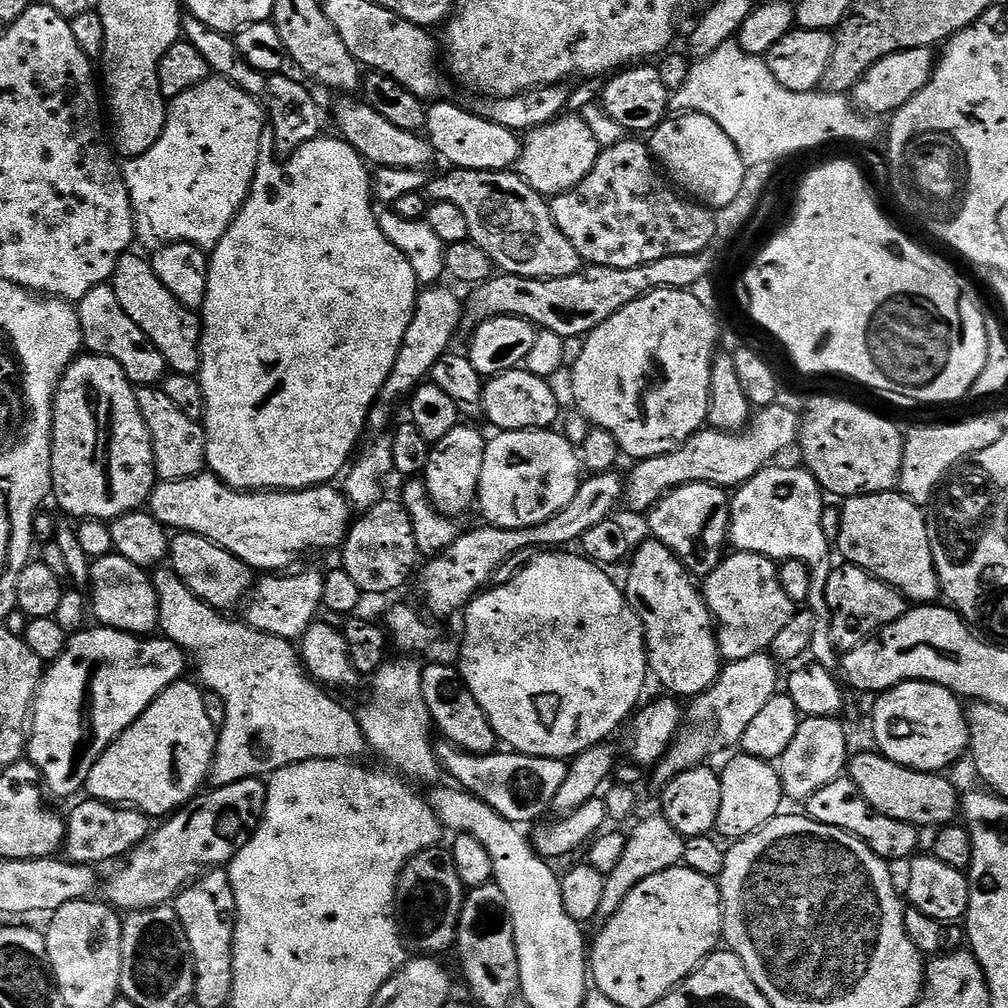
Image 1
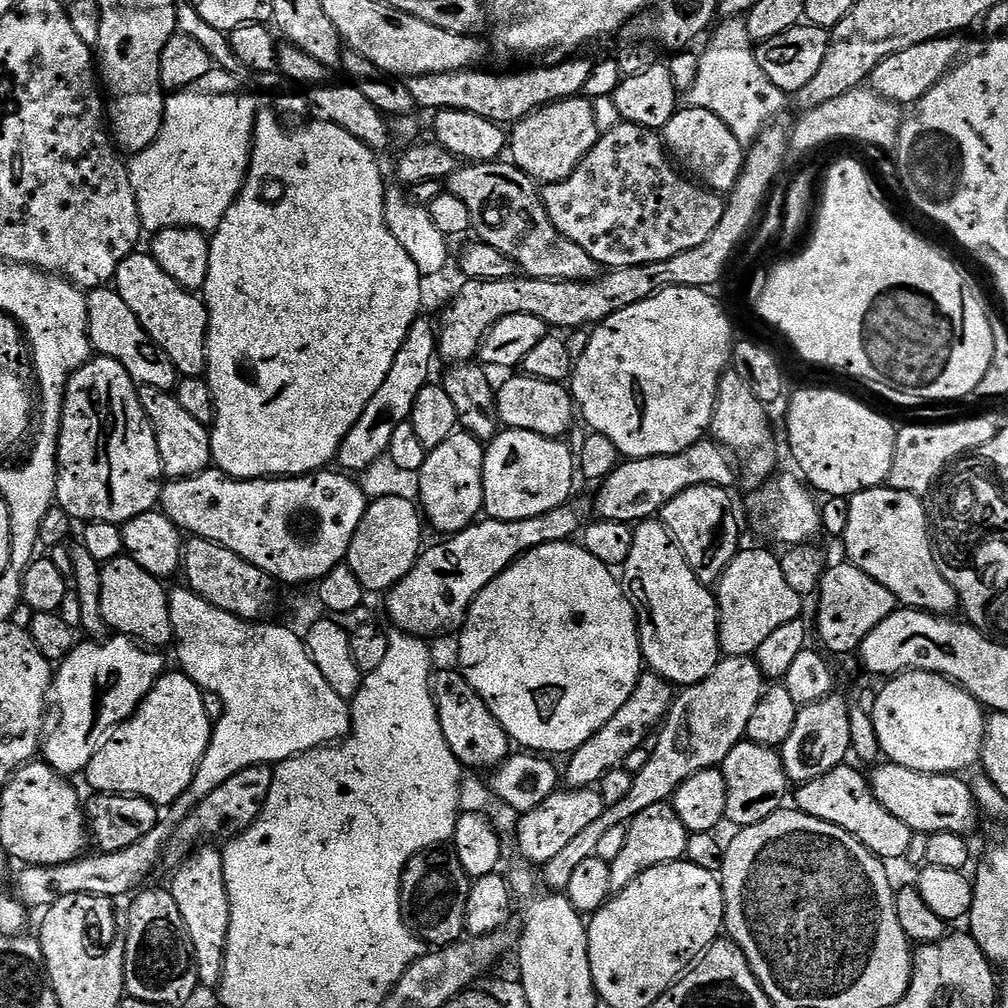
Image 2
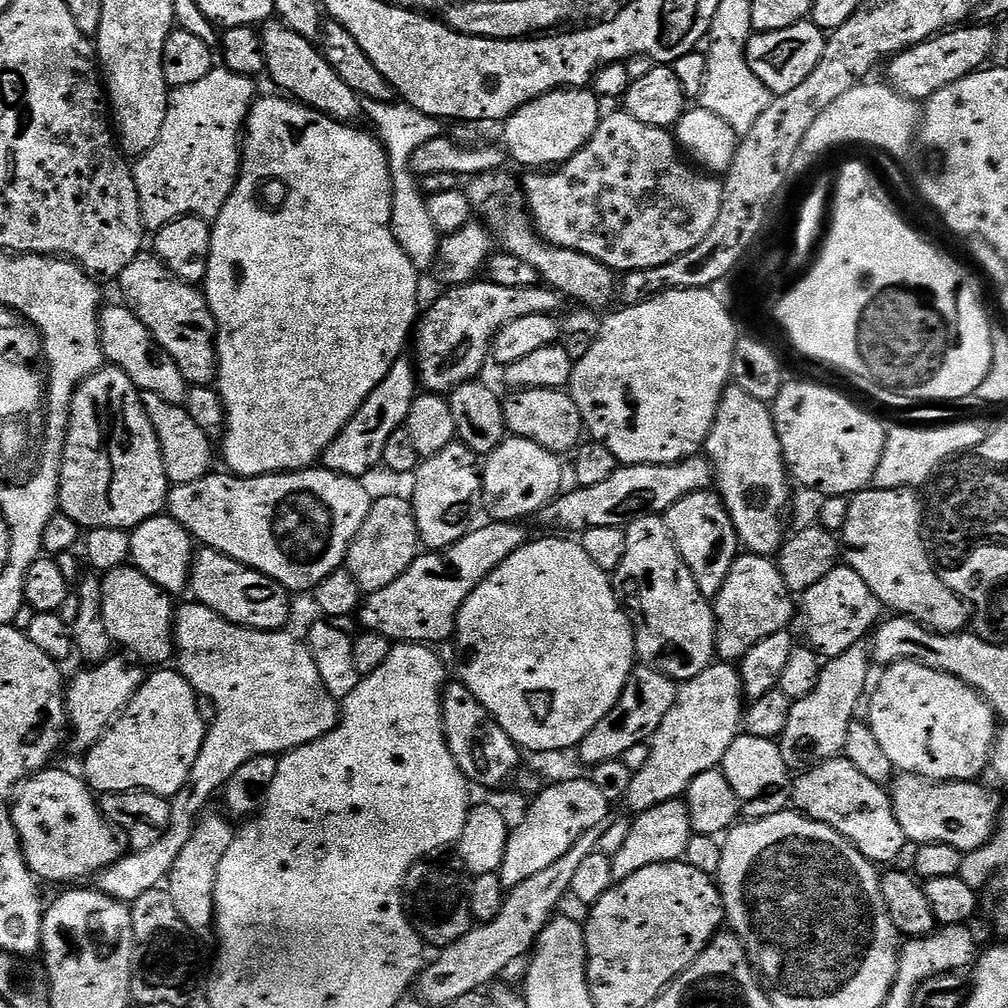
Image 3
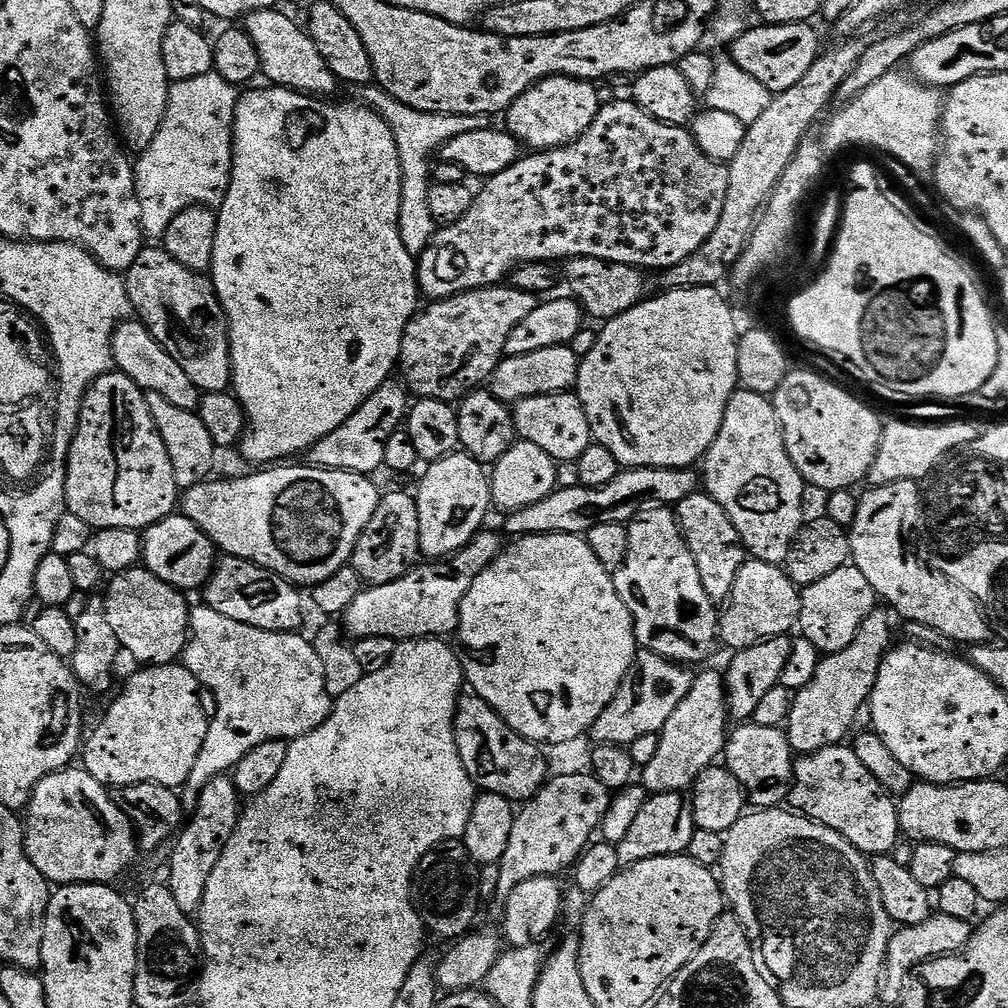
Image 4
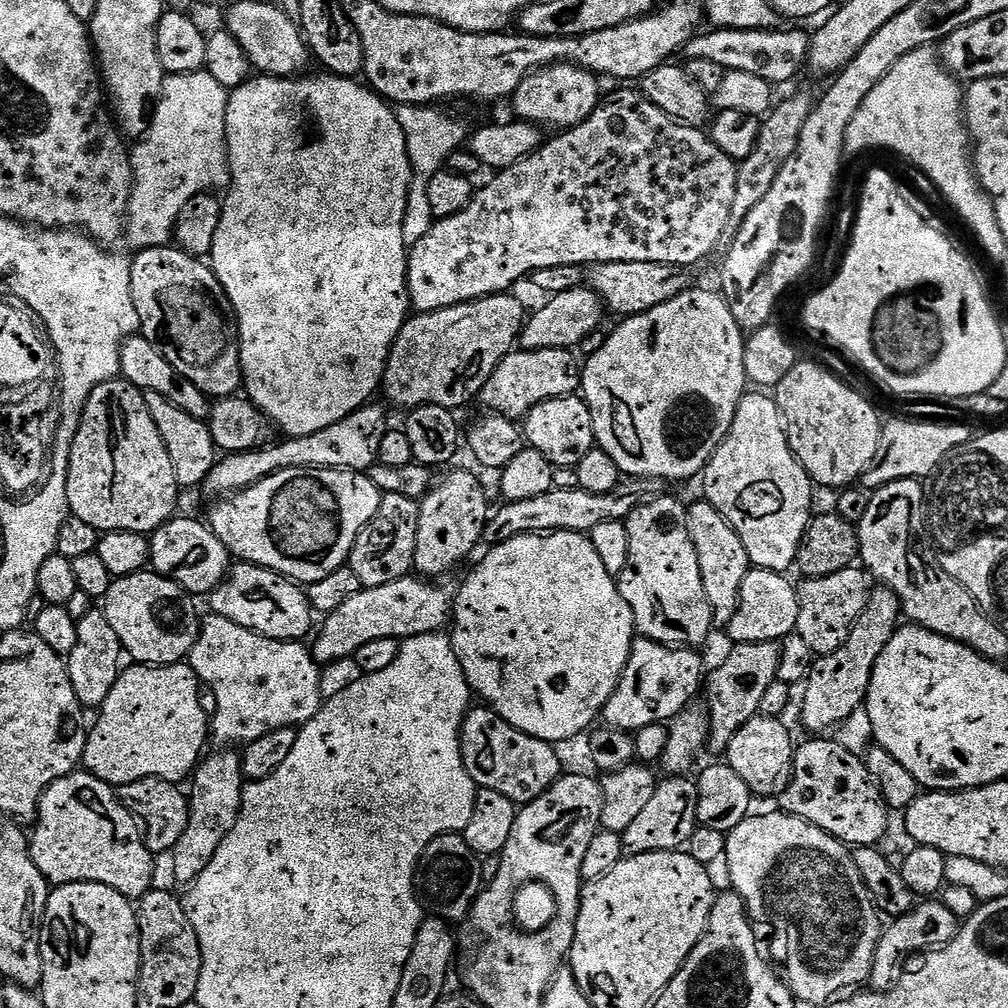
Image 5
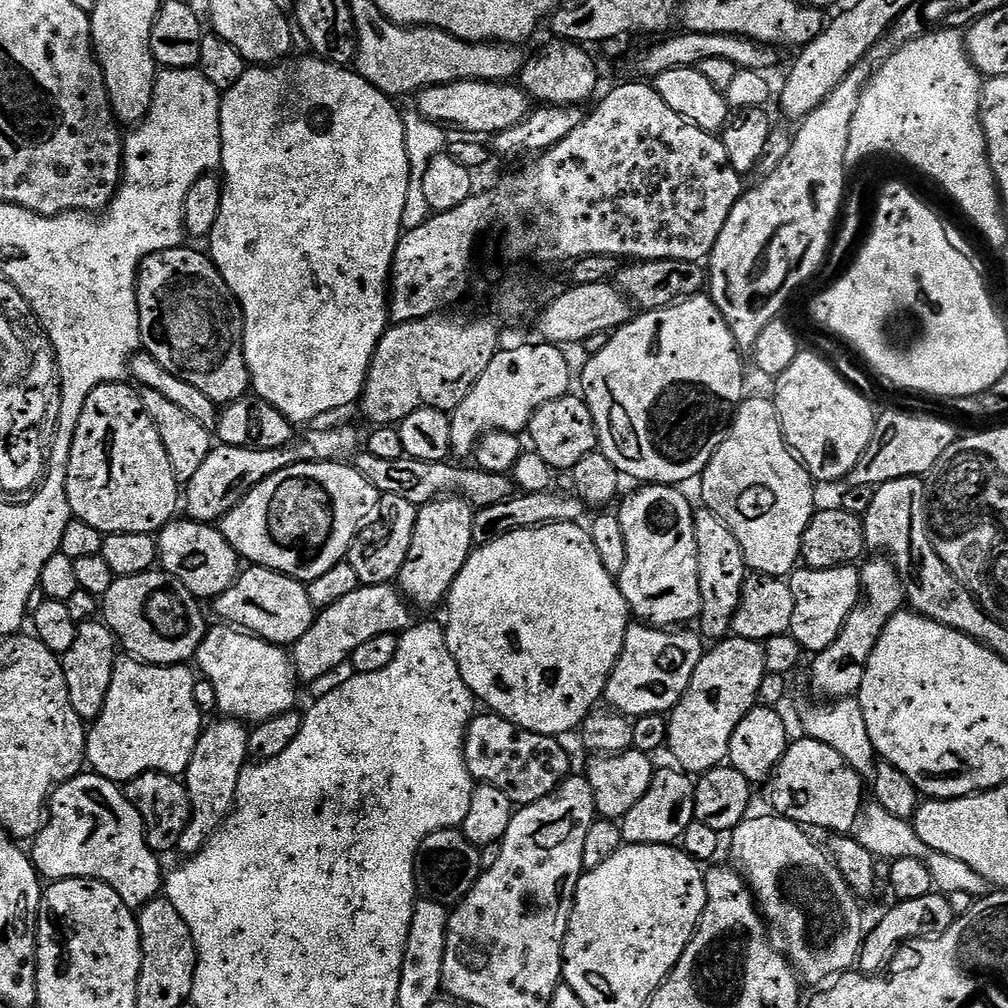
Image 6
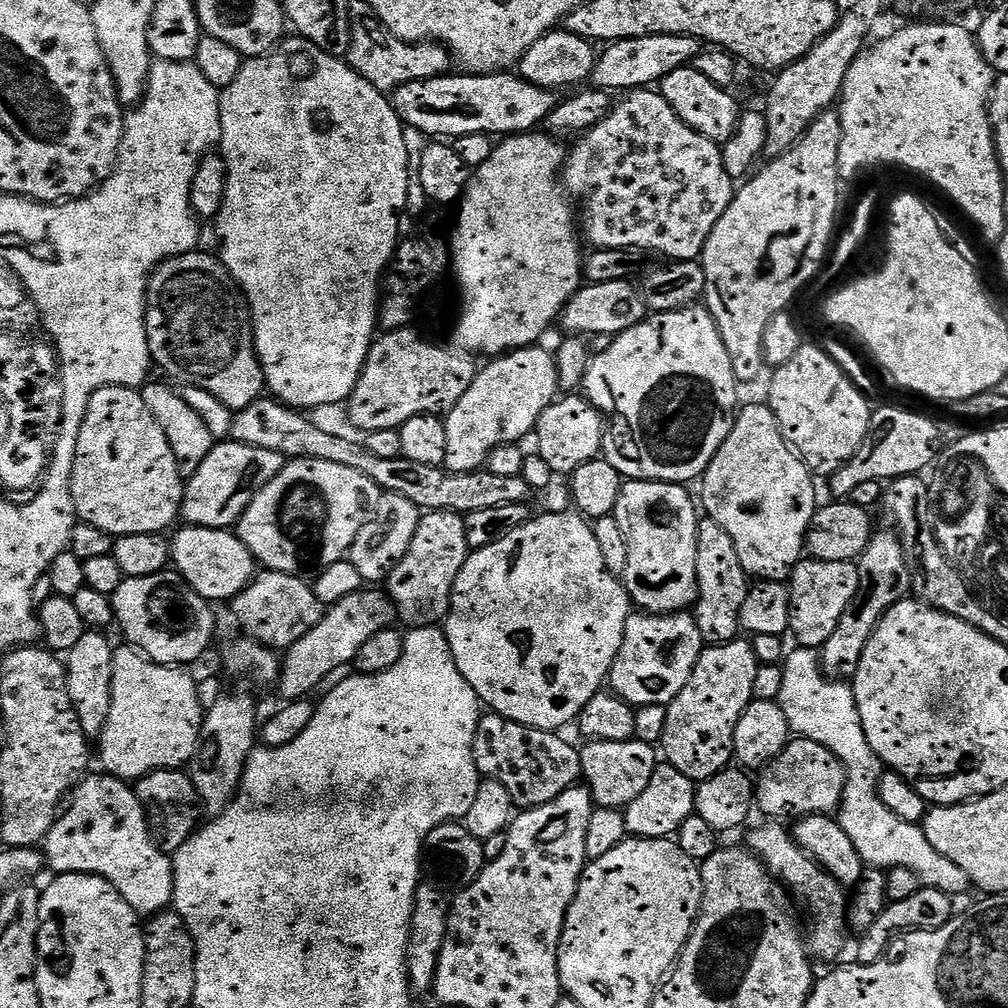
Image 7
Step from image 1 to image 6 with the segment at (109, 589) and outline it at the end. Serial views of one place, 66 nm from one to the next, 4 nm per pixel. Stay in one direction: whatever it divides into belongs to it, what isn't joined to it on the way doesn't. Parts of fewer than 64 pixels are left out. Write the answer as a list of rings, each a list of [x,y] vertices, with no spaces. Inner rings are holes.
[[[153,570],[133,576],[117,576],[102,598],[102,620],[116,636],[119,647],[128,651],[125,653],[129,657],[142,660],[146,664],[187,665],[204,641],[206,623],[204,624],[204,612],[200,608],[203,608],[201,601],[190,594],[190,590],[186,590],[186,586],[182,586],[176,576],[163,570]]]

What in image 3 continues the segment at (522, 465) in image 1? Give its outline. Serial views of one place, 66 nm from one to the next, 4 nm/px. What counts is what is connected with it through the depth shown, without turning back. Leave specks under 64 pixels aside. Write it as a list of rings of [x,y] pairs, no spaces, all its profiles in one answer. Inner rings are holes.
[[[521,436],[505,438],[502,446],[487,456],[482,464],[482,475],[484,477],[484,507],[493,521],[506,520],[509,522],[520,522],[523,516],[535,517],[543,510],[549,502],[561,495],[564,484],[564,468],[560,465],[561,457],[557,453],[546,450],[529,440],[523,440]]]

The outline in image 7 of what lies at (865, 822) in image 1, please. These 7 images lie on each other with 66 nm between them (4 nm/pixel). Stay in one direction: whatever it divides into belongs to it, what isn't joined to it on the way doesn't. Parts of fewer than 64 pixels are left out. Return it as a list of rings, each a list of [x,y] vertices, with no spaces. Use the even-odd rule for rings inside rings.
[[[792,738],[773,760],[759,769],[754,780],[754,804],[773,821],[795,822],[802,816],[839,813],[845,790],[846,770],[836,755],[813,740]]]

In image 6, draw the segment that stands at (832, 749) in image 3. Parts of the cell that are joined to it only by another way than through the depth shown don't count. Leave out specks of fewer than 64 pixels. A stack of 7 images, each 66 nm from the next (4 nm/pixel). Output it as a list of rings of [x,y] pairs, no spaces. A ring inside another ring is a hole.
[[[865,559],[859,565],[860,597],[854,610],[850,610],[850,618],[846,618],[846,626],[842,626],[842,634],[838,634],[838,638],[834,638],[826,650],[811,657],[812,688],[828,702],[846,700],[859,693],[870,654],[874,654],[874,646],[878,646],[878,638],[882,638],[886,622],[890,622],[890,618],[894,618],[894,614],[898,614],[906,604],[904,584],[891,560],[872,559],[876,560]]]

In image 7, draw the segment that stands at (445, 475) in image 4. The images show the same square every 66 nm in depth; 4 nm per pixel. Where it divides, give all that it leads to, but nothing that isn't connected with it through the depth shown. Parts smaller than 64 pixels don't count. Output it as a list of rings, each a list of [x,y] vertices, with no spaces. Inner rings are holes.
[[[424,512],[418,522],[418,530],[414,530],[414,542],[410,542],[410,550],[406,552],[405,558],[402,558],[402,562],[394,568],[386,581],[386,594],[392,601],[397,619],[401,619],[410,628],[433,627],[441,623],[448,615],[454,582],[461,573],[469,551],[464,516],[461,513]]]

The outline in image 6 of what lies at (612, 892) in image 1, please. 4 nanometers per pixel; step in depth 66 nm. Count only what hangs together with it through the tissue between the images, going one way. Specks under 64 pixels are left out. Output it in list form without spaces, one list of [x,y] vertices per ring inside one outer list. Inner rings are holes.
[[[657,767],[652,774],[650,790],[619,821],[624,844],[671,844],[680,842],[686,828],[696,818],[696,780],[679,767]]]

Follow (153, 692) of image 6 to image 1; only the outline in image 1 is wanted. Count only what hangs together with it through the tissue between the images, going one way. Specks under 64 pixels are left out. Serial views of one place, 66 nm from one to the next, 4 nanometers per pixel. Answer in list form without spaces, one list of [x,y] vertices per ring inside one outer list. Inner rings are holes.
[[[177,682],[162,690],[152,705],[94,762],[86,785],[91,799],[131,806],[149,817],[164,818],[183,809],[205,787],[204,780],[206,784],[216,756],[218,730],[206,715],[204,692],[195,683],[188,683]]]

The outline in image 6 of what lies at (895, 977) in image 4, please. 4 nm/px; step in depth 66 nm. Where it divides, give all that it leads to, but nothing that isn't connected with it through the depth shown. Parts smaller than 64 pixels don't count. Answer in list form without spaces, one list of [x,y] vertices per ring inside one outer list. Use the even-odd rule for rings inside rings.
[[[936,890],[926,894],[926,898],[910,898],[893,905],[893,908],[873,928],[871,925],[867,929],[858,961],[859,971],[865,974],[883,973],[891,965],[892,957],[896,955],[901,944],[906,944],[909,940],[926,940],[940,936],[946,930],[950,930],[950,926],[957,918],[948,896]]]

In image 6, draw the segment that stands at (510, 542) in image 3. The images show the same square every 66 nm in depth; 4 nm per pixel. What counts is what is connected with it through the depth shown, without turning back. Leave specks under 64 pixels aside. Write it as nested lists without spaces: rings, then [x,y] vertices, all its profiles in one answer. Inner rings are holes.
[[[366,584],[354,590],[354,594],[346,594],[346,598],[334,602],[334,606],[323,609],[310,626],[310,630],[306,630],[306,634],[302,634],[302,638],[298,638],[298,642],[291,645],[290,655],[296,666],[297,677],[305,682],[314,681],[329,673],[330,670],[334,670],[336,666],[351,661],[354,650],[358,650],[358,646],[365,644],[370,638],[378,638],[378,634],[405,632],[414,623],[412,611],[414,611],[413,605],[409,603],[399,587],[392,584]]]

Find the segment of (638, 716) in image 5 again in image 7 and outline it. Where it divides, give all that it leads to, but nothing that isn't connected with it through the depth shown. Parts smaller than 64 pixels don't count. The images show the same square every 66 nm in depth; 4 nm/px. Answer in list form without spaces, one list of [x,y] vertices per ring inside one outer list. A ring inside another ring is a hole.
[[[643,610],[629,615],[622,650],[607,678],[611,691],[636,708],[669,705],[690,682],[690,674],[706,645],[691,611],[653,614]]]

